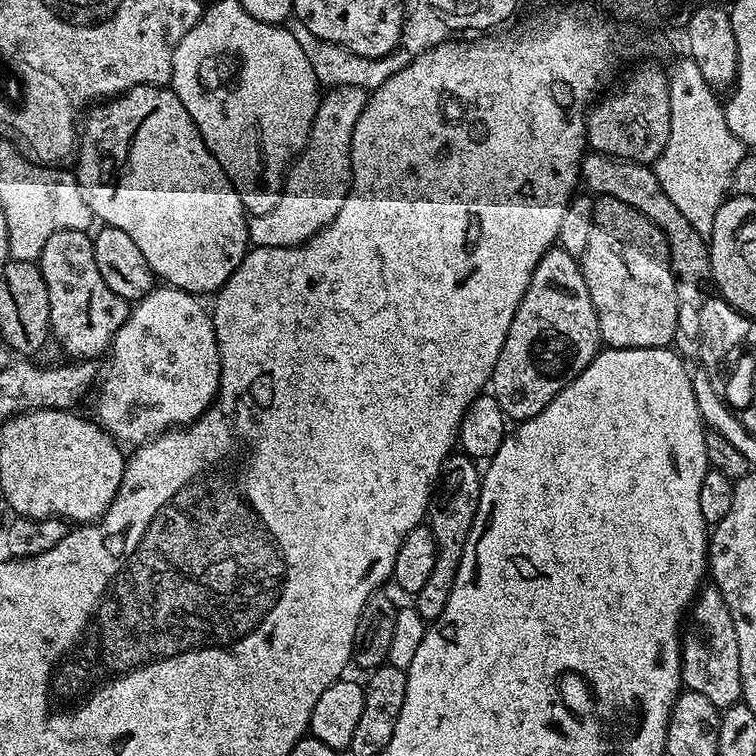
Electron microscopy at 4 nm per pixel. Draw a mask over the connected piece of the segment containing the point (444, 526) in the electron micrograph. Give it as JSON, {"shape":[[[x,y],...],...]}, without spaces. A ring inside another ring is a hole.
{"shape":[[[453,454],[449,456],[446,468],[447,471],[441,475],[433,491],[432,502],[428,505],[426,517],[428,529],[434,534],[436,543],[434,571],[430,573],[426,586],[422,586],[422,590],[414,594],[416,613],[425,622],[437,620],[442,610],[446,610],[446,602],[450,602],[450,590],[454,590],[454,578],[458,578],[458,566],[466,550],[466,542],[472,529],[474,514],[478,510],[478,498],[480,497],[482,472],[477,461],[470,456]]]}

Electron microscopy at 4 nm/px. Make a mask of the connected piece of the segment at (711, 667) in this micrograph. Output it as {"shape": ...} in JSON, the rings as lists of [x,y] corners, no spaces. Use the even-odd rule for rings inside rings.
{"shape":[[[714,586],[701,587],[683,625],[680,679],[687,691],[710,698],[710,702],[714,702],[718,709],[741,703],[742,674],[738,666],[738,634],[734,634],[734,618],[730,618],[726,598],[722,598]]]}

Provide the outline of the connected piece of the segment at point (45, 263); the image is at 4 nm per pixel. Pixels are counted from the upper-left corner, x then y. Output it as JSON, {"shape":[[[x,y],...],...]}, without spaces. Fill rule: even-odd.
{"shape":[[[58,230],[58,234],[53,234],[46,246],[42,246],[38,261],[50,298],[51,339],[60,343],[61,350],[68,355],[65,357],[80,362],[96,358],[92,356],[103,357],[111,349],[114,334],[118,334],[130,311],[129,301],[114,294],[102,279],[92,242],[93,237],[88,232]]]}

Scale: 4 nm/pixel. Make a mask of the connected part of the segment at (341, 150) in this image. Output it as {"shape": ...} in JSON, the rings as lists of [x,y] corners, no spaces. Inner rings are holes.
{"shape":[[[340,85],[329,87],[321,95],[308,145],[289,167],[274,210],[249,219],[248,238],[255,247],[293,248],[334,222],[338,210],[342,210],[342,202],[346,202],[348,191],[352,189],[350,138],[354,138],[354,125],[368,97],[369,93],[358,86]]]}

